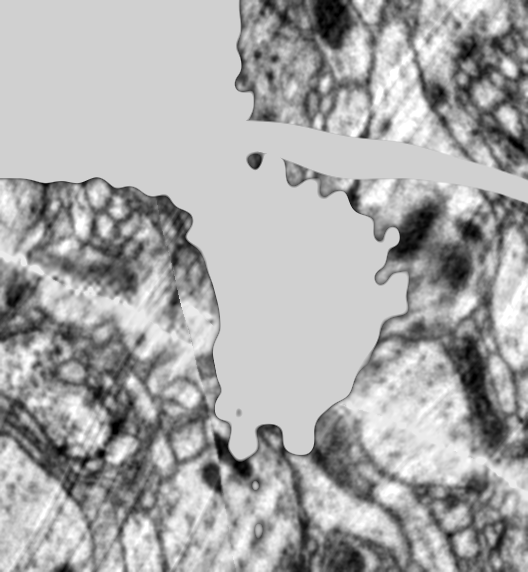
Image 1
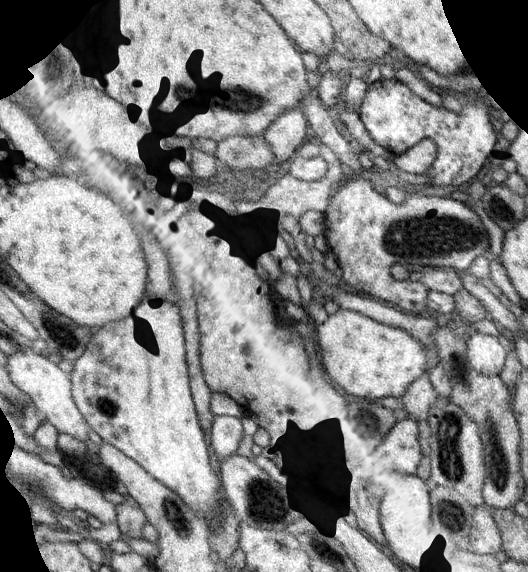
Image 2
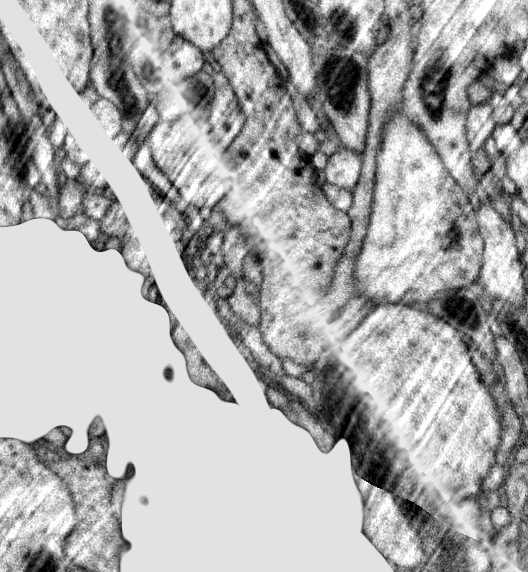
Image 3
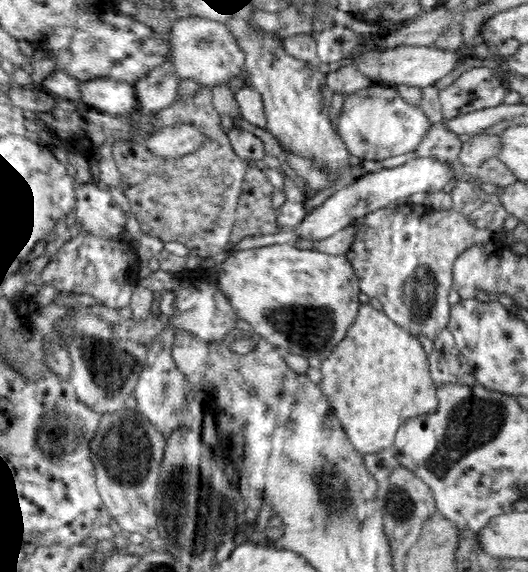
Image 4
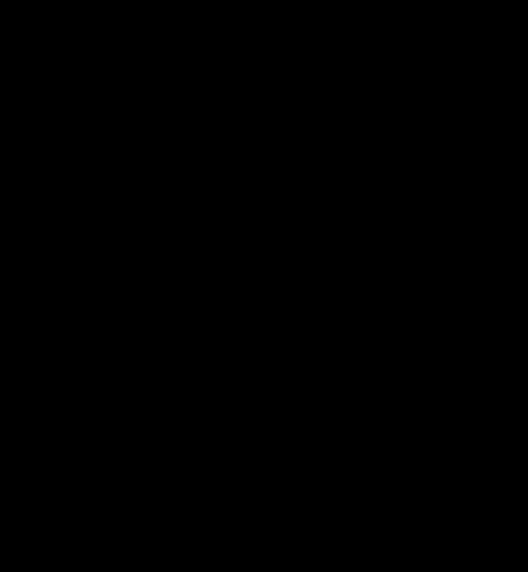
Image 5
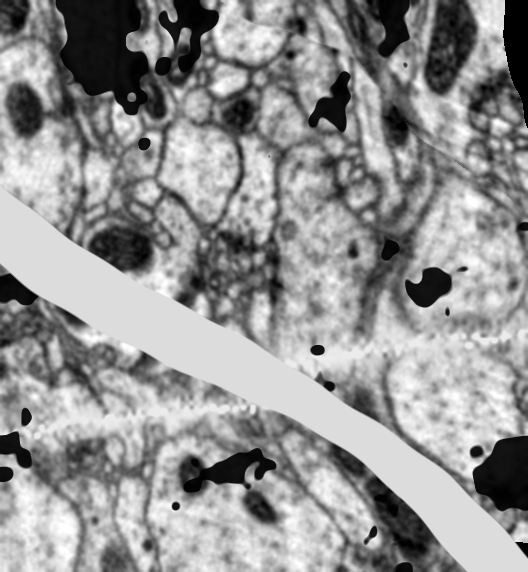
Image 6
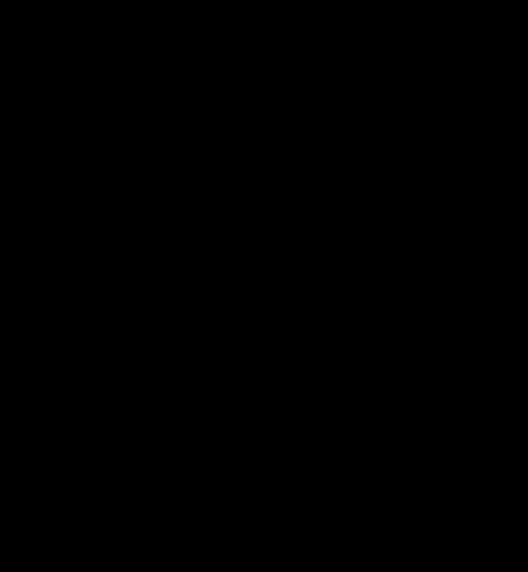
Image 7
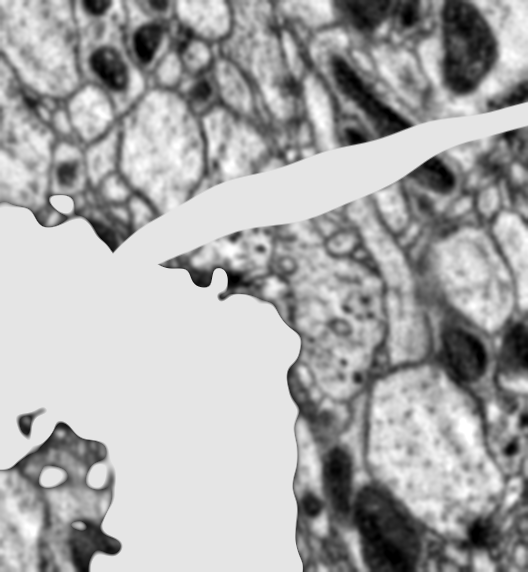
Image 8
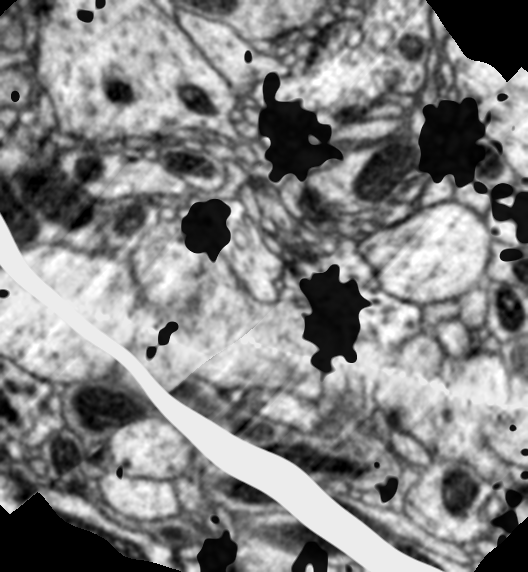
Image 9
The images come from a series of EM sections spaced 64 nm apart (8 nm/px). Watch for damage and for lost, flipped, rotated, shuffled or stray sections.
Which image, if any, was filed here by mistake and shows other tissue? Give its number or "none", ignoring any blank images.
4

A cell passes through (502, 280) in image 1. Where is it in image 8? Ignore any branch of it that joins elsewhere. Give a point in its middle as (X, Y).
(519, 244)

